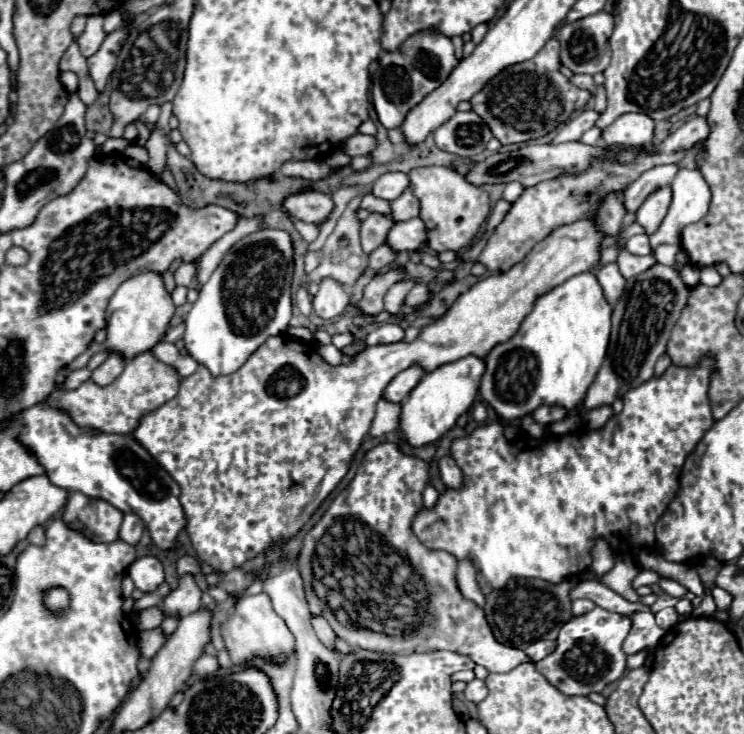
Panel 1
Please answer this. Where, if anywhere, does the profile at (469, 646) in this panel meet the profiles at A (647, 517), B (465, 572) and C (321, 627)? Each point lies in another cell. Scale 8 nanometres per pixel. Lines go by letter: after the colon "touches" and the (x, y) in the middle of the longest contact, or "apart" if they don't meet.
A: touches (424, 544)
B: touches (461, 591)
C: touches (327, 622)

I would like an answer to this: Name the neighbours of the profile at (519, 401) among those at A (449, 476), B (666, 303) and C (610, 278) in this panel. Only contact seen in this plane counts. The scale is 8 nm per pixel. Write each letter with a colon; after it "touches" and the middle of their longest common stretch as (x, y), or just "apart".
A: apart
B: touches (604, 358)
C: touches (602, 288)

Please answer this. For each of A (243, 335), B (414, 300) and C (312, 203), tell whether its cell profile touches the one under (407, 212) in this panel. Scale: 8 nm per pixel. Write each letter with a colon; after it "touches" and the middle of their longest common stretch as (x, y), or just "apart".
A: apart
B: apart
C: apart

